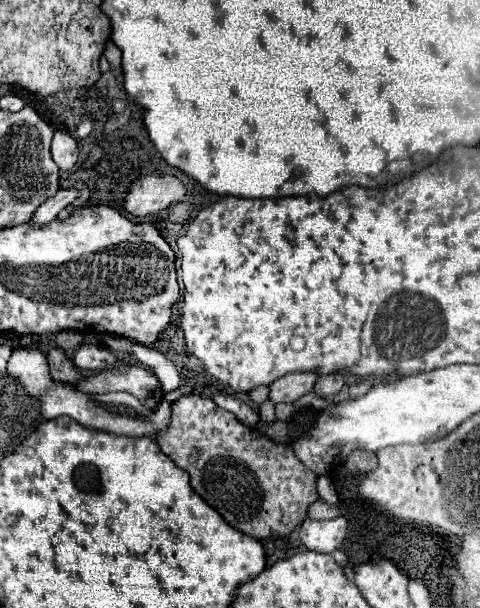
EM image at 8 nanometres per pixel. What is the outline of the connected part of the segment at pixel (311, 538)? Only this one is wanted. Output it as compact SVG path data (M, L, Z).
M344 517L332 521L314 521L306 519L300 525L300 539L312 551L332 553L346 537L348 521Z

